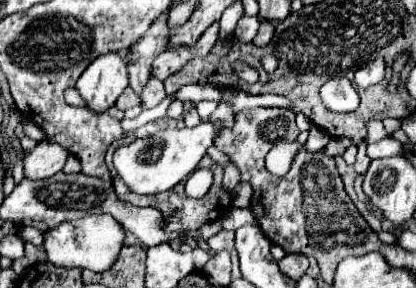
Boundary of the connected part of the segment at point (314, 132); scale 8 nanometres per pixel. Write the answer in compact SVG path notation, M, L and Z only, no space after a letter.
M313 125L309 130L309 136L305 143L306 149L311 153L323 150L330 139L331 136L328 133Z

